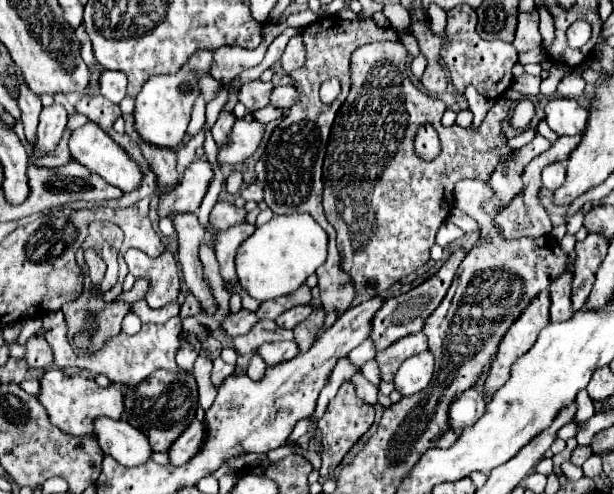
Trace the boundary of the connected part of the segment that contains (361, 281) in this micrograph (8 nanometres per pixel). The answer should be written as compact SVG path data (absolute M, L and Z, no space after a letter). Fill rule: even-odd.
M382 40L382 42L374 42L374 44L366 44L362 48L358 48L354 54L352 54L352 90L348 94L348 100L346 104L340 108L336 120L334 120L334 126L332 126L332 134L330 134L330 142L328 142L328 154L324 158L324 198L322 198L322 204L324 204L324 214L328 218L328 222L336 228L338 232L338 250L340 250L340 256L342 256L342 268L352 276L354 280L354 288L356 288L356 294L382 294L384 290L388 290L394 282L402 280L404 276L412 274L414 270L418 270L420 266L424 266L428 260L430 260L430 248L434 244L434 236L438 232L438 228L444 224L444 220L450 216L450 210L454 206L454 184L462 178L476 178L476 180L488 180L490 174L494 172L494 168L498 168L500 164L500 156L508 154L510 148L506 146L506 138L502 136L502 122L506 120L508 112L510 112L510 106L512 106L512 100L506 100L506 98L500 98L496 100L496 104L488 110L482 126L474 132L470 128L460 128L460 126L450 126L450 128L444 128L440 124L440 118L444 114L444 102L438 100L438 98L432 98L424 92L420 92L412 82L410 78L406 76L406 58L408 58L408 50L402 46L402 42L394 42L394 40ZM422 124L432 124L440 136L440 164L428 164L426 160L418 158L418 154L414 152L414 136L418 132L418 128Z

